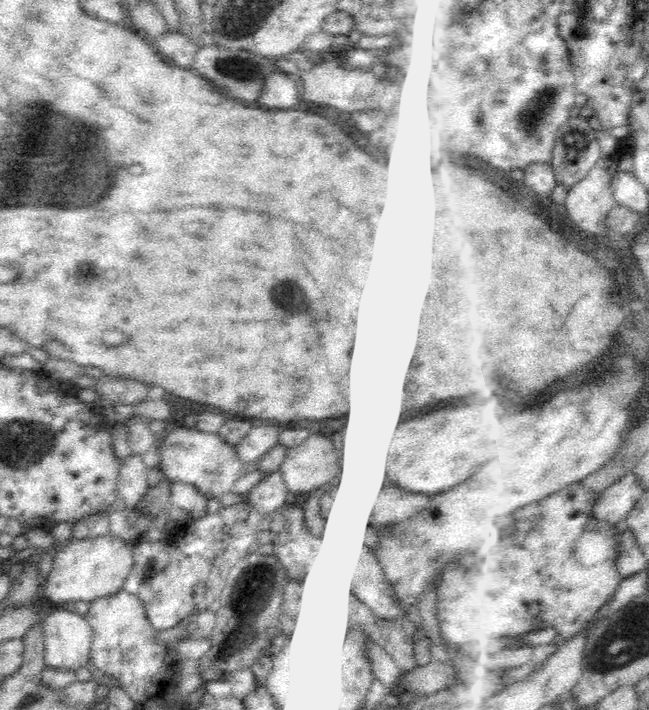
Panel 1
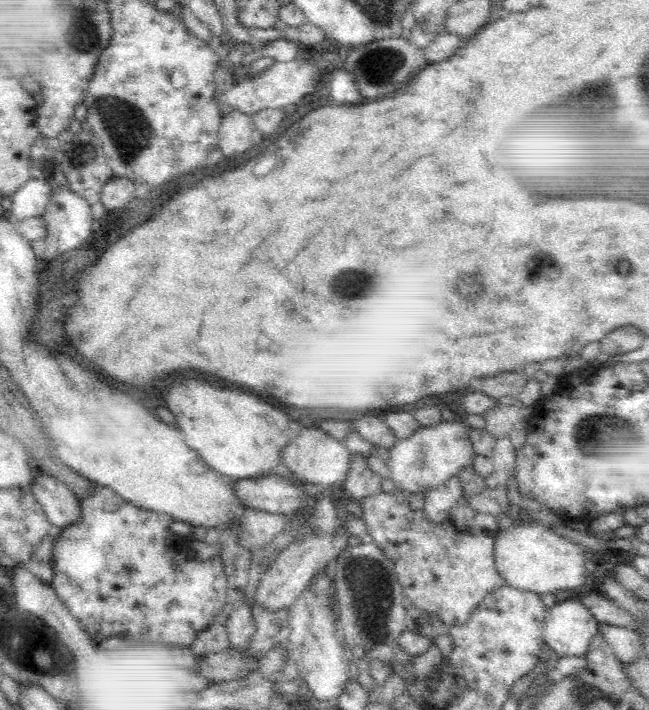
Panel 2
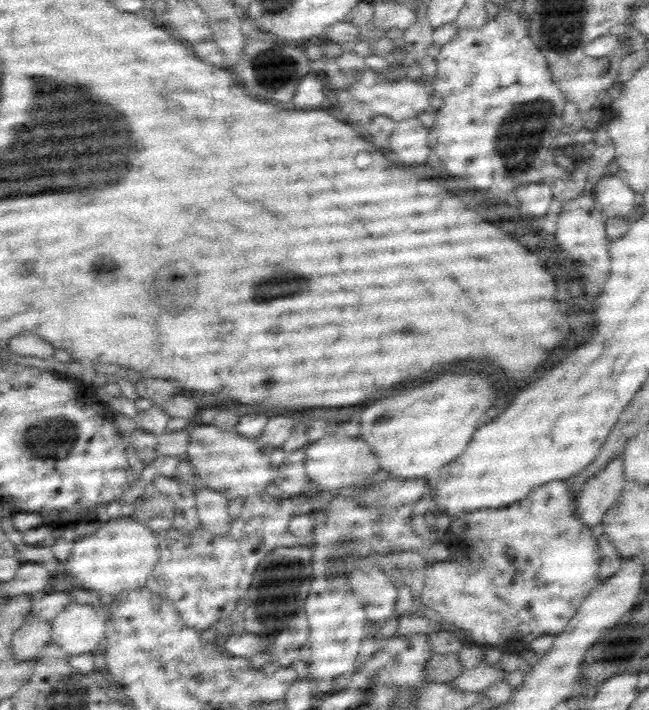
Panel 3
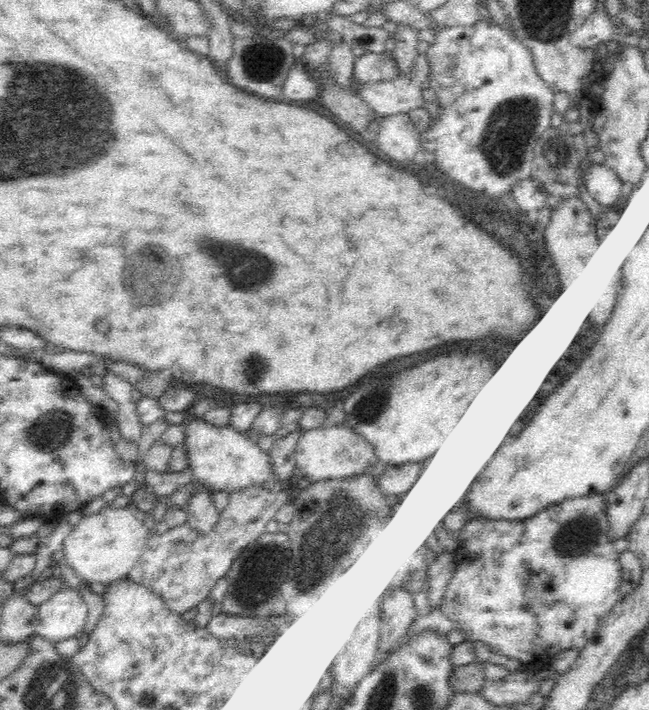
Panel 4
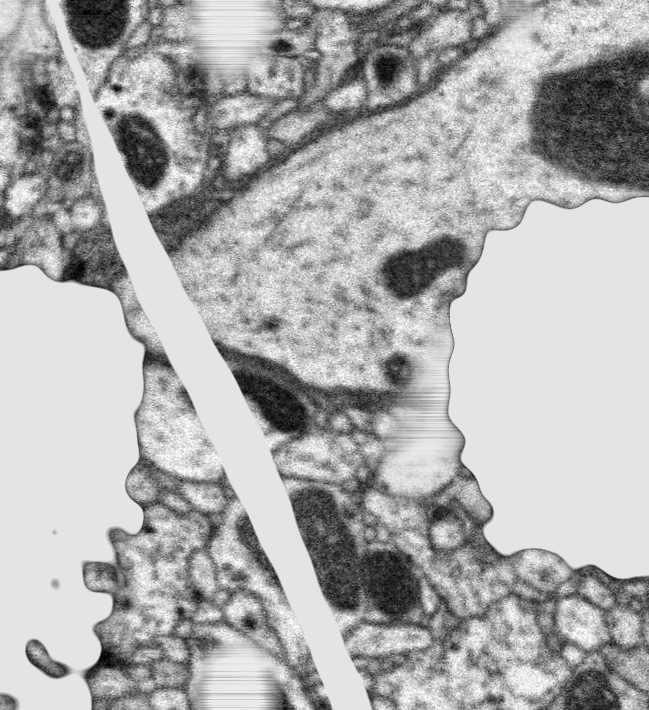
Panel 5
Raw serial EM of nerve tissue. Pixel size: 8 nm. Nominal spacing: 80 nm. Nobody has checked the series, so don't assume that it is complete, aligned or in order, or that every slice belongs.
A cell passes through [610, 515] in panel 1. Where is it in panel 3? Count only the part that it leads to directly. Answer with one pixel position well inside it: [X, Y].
[591, 504]

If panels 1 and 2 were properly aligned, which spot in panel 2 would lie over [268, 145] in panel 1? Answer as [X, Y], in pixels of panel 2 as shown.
[360, 137]

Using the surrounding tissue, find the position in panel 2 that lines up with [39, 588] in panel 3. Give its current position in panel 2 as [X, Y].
[609, 588]

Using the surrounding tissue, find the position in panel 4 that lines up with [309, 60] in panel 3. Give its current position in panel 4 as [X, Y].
[294, 48]

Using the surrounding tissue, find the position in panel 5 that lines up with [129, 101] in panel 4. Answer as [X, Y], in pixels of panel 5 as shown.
[514, 109]

